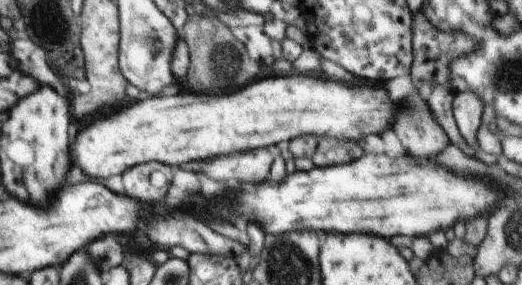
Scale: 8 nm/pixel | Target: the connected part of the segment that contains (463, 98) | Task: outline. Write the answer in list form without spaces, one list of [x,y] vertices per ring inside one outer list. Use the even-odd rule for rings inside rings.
[[[457,93],[453,103],[453,116],[462,136],[473,149],[479,147],[477,130],[481,125],[483,103],[477,93]]]

